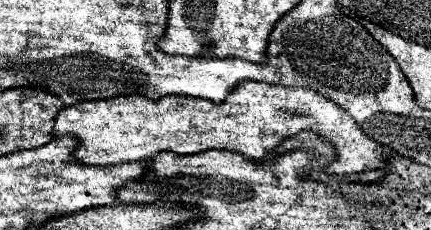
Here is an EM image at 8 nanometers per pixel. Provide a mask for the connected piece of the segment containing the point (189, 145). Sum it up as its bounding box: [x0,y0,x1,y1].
[52,81,384,175]

